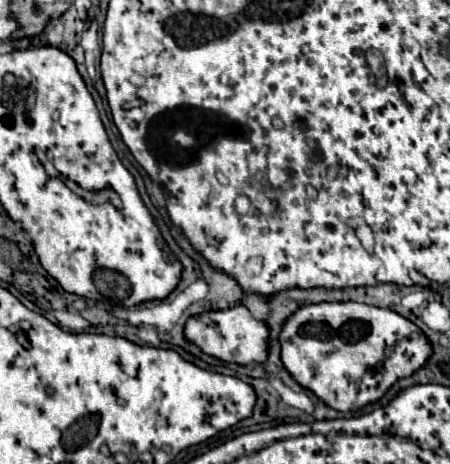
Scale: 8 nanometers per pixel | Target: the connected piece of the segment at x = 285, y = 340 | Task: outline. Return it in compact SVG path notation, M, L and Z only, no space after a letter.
M319 302L299 308L279 334L283 364L327 406L349 412L377 402L397 380L415 374L433 348L423 330L389 308L359 302Z

